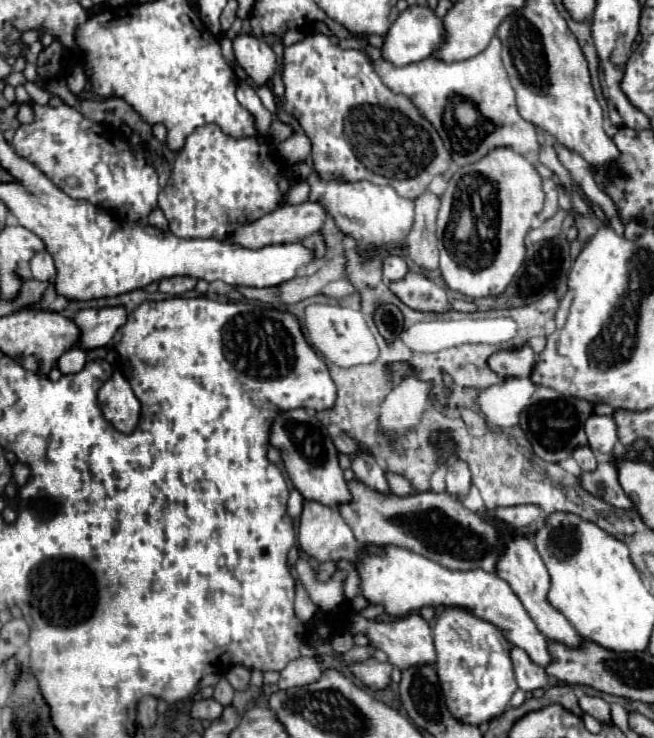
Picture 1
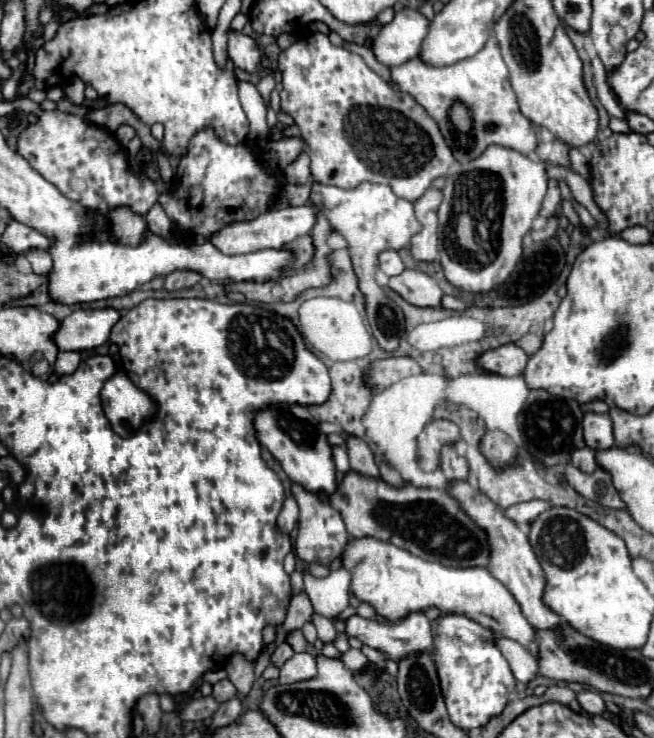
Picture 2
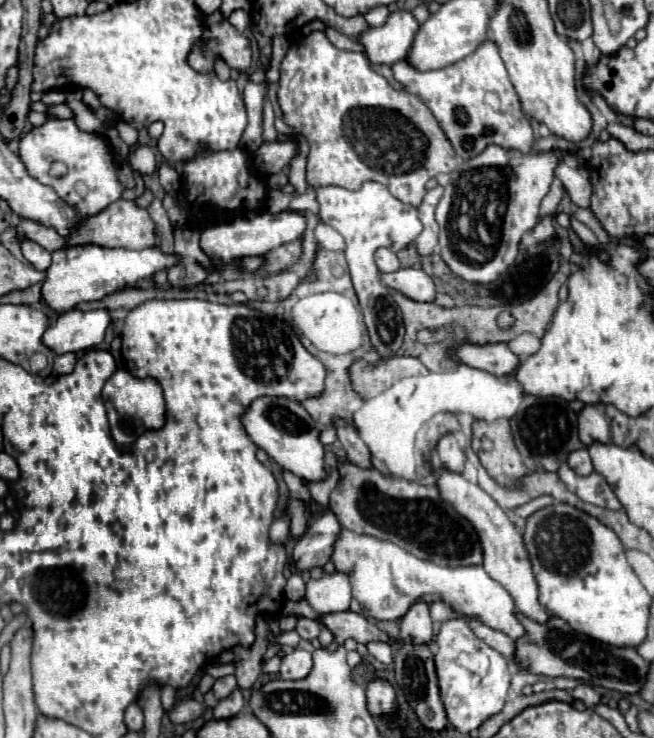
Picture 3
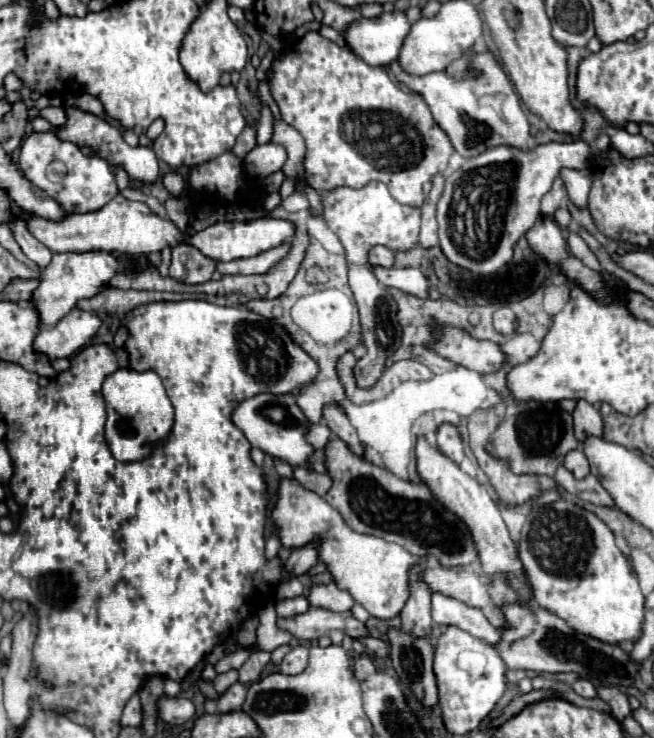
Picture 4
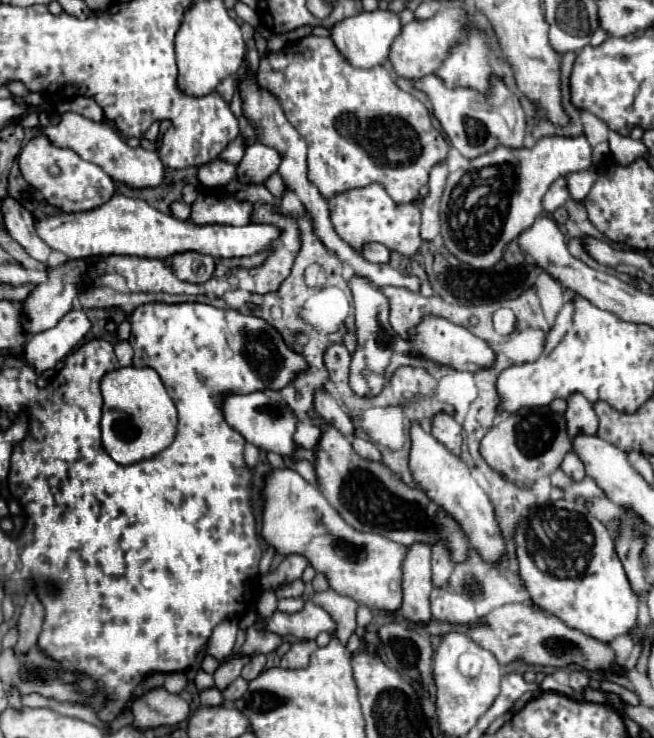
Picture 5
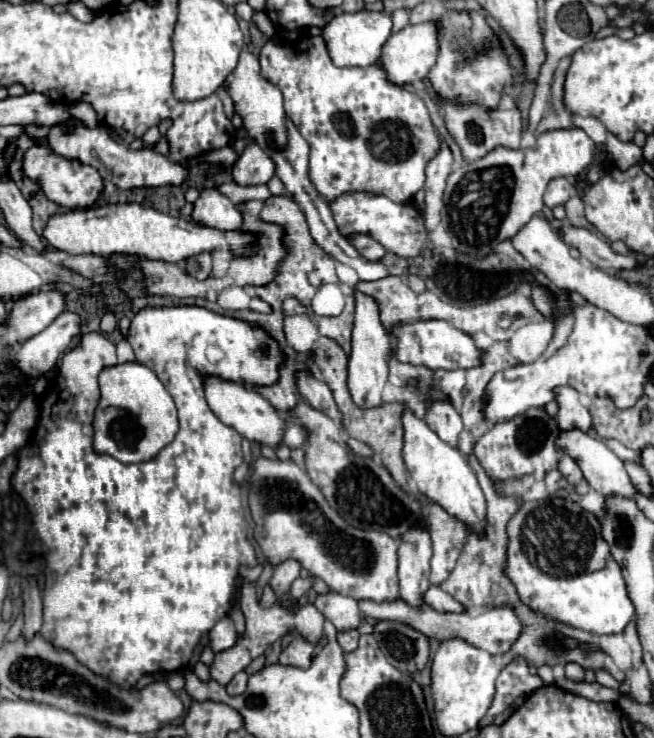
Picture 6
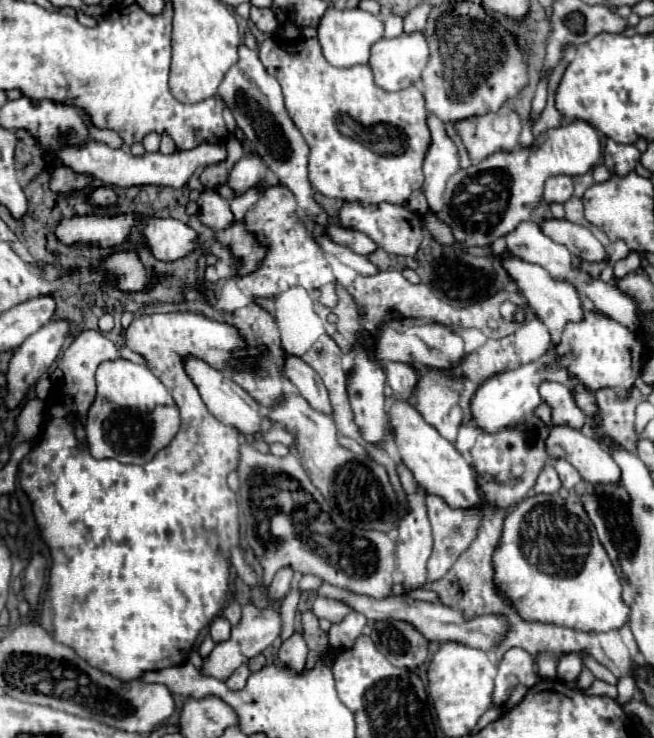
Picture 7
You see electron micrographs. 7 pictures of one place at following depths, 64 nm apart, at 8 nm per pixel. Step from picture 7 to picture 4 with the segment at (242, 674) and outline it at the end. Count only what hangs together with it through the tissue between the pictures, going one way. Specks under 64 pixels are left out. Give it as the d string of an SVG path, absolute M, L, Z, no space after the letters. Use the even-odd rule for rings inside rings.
M242 682L232 684L232 688L228 688L228 692L224 692L224 696L218 698L218 712L230 712L234 708L240 708L246 696L246 686Z

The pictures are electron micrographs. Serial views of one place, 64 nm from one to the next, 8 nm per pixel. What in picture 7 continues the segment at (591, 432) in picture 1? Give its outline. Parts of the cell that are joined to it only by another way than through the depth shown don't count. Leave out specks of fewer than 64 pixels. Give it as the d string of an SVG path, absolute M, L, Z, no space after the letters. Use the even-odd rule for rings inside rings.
M558 382L540 384L540 396L544 396L544 402L552 410L552 422L570 426L570 428L582 428L586 422L584 412L574 404L570 388Z

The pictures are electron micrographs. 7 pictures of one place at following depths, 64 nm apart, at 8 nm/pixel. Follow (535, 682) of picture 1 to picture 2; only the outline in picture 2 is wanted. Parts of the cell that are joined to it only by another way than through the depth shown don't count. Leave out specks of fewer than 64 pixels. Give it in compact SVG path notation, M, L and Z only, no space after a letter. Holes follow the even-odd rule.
M496 636L496 648L500 648L502 656L508 660L516 680L528 682L538 674L536 658L524 646L516 644L516 640L508 640L508 638L502 638L502 636Z

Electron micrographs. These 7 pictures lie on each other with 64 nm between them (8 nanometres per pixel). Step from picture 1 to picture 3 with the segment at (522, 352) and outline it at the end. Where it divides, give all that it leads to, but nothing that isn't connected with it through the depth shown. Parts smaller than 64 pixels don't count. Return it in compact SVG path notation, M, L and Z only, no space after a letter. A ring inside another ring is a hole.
M462 344L458 348L448 350L454 358L458 358L462 364L470 368L484 370L494 376L514 374L518 368L518 356L510 352L506 344Z

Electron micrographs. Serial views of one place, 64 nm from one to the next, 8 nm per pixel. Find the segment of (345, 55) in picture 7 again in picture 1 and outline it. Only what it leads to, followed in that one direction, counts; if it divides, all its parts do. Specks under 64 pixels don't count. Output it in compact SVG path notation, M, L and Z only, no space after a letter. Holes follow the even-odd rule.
M410 6L404 12L400 12L400 16L392 22L390 30L384 36L384 44L382 44L382 52L384 52L384 60L388 60L390 64L396 66L406 66L410 62L418 62L430 56L430 52L442 42L442 20L426 6Z

